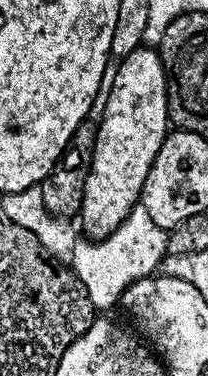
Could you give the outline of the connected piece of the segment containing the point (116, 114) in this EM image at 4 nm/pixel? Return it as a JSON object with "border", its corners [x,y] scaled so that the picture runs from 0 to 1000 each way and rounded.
{"border":[[[736,125],[635,130],[611,149],[577,154],[510,293],[466,332],[457,402],[438,412],[380,569],[413,633],[481,636],[534,625],[534,614],[553,614],[553,604],[572,604],[572,593],[668,543],[745,412],[764,412],[764,391],[817,343],[774,144]]]}

